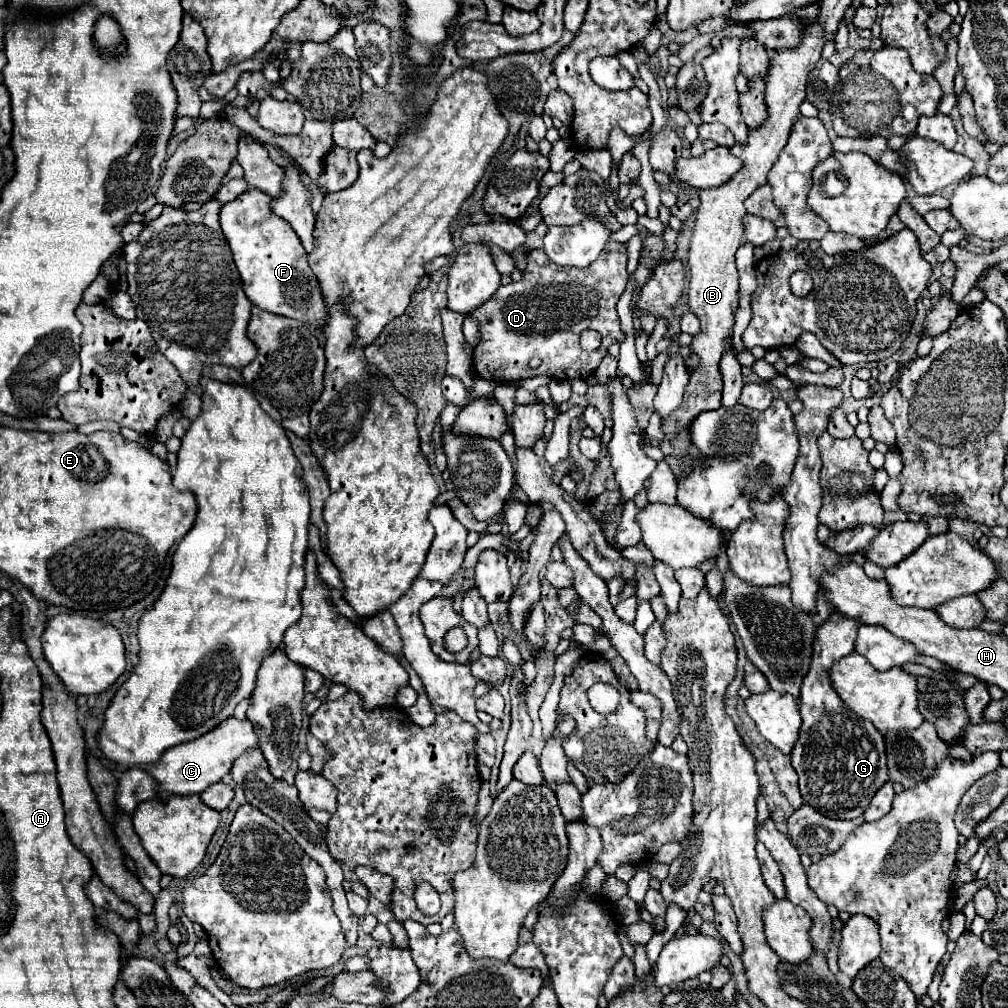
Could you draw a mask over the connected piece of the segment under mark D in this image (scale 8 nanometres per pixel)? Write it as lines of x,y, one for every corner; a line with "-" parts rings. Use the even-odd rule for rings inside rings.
609,241
597,261
591,267
559,267
545,257
541,249
529,251
527,255
527,269
519,281
511,281
509,285
501,285
495,295
473,311
473,317
479,319
481,325
481,339
473,351
473,363
479,377
493,381
493,383
507,383
507,381
521,381
535,375
547,375
557,381
573,381
573,379
587,379
597,365
603,361
609,345
623,343
625,333
621,331
619,315
617,315
617,301
627,287
627,243
-
585,329
593,329
601,333
603,341
595,353
587,353
579,345
579,335
-
531,357
539,357
541,365
537,369
529,369
527,363

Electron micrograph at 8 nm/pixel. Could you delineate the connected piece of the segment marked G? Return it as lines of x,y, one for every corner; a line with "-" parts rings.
835,611
831,619
817,629
813,663
801,685
803,689
799,697
803,725
791,751
803,801
833,819
855,819
863,815
875,791
879,791
889,779
883,735
869,721
847,709
847,705
837,697
837,693
833,693
833,687
829,685
829,669
833,661
853,651
857,625
857,621
841,617
841,613

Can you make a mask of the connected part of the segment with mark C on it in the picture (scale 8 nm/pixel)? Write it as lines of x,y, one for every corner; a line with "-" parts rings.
231,717
231,719
223,721
221,725
217,725
217,729
211,729
209,733
205,733
193,741
167,749
161,755
161,759
153,765
147,765
145,771
159,785
159,793
157,793
159,801
167,801
171,795
199,795
209,785
219,783
221,777
229,773
229,769
237,757
241,757
249,749
257,749
257,747
259,747
257,733
255,733
253,725
249,725
247,719
239,721
239,719

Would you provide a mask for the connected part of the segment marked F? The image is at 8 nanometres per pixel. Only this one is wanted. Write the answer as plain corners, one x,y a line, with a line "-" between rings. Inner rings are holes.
249,189
221,209
221,229
233,251
243,291
253,305
269,313
297,319
309,329
319,331
327,325
329,317
319,281
307,265
307,253
301,241
297,241
293,229
269,209
269,201
271,197
267,193

